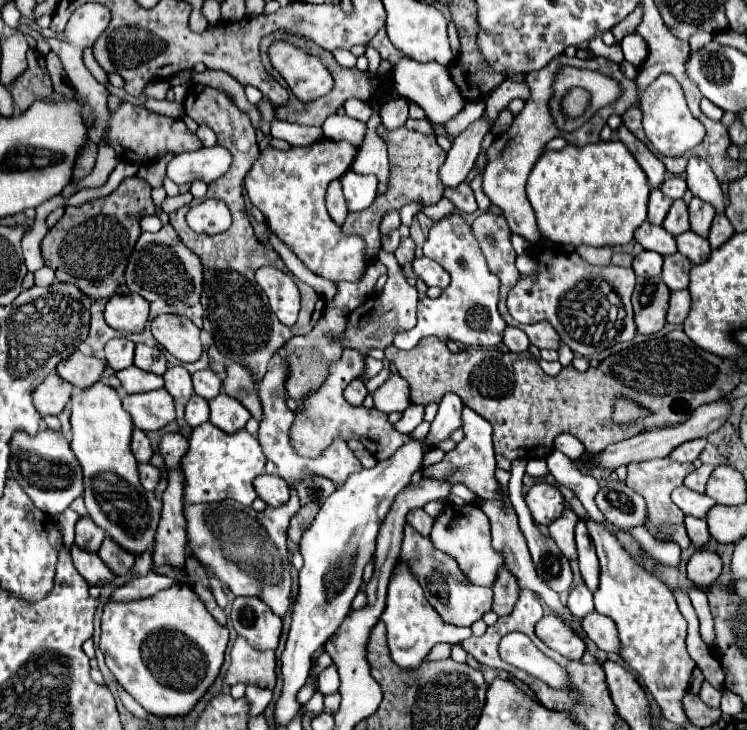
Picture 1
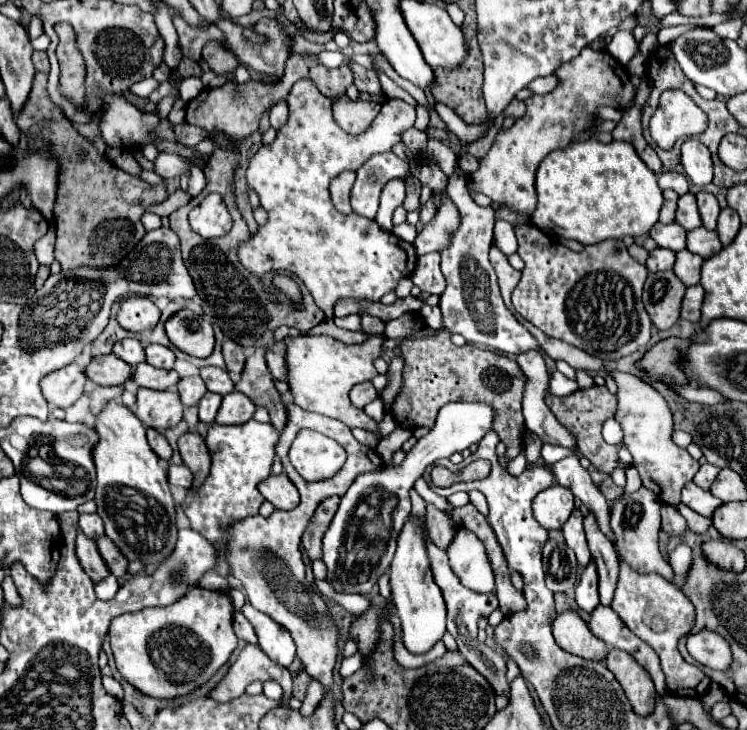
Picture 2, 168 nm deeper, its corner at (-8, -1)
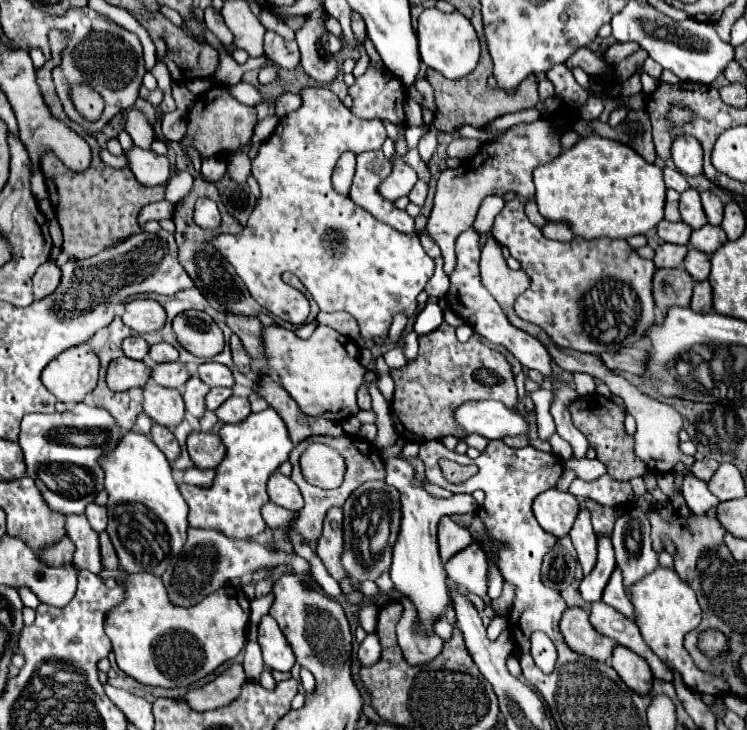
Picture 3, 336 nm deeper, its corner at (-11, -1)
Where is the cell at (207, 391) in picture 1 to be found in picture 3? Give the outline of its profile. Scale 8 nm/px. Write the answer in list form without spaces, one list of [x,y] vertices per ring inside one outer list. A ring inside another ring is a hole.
[[[205,362],[199,366],[199,378],[207,386],[233,386],[233,374],[225,364],[219,362]]]

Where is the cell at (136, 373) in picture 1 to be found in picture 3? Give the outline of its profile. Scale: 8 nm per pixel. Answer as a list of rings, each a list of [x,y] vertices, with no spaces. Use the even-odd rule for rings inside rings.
[[[169,362],[169,364],[155,364],[151,378],[159,386],[181,389],[191,376],[189,376],[187,368],[181,362]]]

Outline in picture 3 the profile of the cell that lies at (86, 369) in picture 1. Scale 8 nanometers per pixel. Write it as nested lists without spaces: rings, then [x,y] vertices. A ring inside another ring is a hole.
[[[119,358],[109,364],[107,384],[113,392],[127,392],[131,388],[143,388],[151,378],[151,368],[145,362],[137,362],[131,358]]]

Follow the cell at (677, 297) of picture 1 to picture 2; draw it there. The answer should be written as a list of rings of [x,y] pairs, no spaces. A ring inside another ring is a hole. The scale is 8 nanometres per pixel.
[[[700,284],[696,286],[690,286],[684,294],[684,300],[682,300],[682,312],[680,312],[680,318],[682,320],[690,320],[690,322],[698,322],[700,320],[700,306],[702,306],[702,300],[704,300],[704,288]]]

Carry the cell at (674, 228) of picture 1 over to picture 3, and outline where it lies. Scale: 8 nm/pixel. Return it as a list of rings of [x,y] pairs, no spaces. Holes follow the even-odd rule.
[[[689,188],[681,194],[679,200],[679,212],[681,212],[681,220],[687,222],[691,228],[701,228],[707,224],[707,216],[701,208],[701,200],[699,200],[699,192]]]

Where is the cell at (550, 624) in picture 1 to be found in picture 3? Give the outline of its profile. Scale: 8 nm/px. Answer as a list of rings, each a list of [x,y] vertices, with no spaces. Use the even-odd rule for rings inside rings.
[[[567,608],[561,618],[561,634],[567,646],[583,656],[595,658],[599,662],[607,662],[615,648],[615,642],[603,634],[599,634],[585,610],[581,608]]]

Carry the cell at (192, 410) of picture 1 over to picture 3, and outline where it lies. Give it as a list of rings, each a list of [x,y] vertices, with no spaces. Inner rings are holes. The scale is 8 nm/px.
[[[211,388],[207,394],[207,410],[217,410],[231,394],[231,388]]]

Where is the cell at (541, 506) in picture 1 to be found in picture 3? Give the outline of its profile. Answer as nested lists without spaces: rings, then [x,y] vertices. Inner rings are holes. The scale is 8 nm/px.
[[[551,488],[533,500],[533,514],[539,526],[545,532],[553,534],[555,538],[563,538],[569,534],[577,518],[577,512],[579,512],[577,498],[557,488]]]

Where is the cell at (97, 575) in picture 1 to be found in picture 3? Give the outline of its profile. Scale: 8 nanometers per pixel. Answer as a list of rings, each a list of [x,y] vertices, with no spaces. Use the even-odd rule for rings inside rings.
[[[85,514],[67,516],[65,530],[77,548],[73,564],[79,570],[89,570],[93,574],[101,572],[103,566],[99,560],[99,538],[97,538],[97,532],[89,526],[87,516]]]

